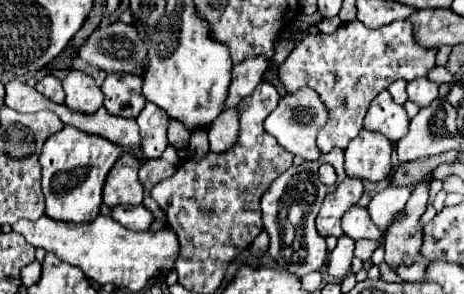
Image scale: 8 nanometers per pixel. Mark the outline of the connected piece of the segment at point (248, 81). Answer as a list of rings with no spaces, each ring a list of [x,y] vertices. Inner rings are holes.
[[[250,56],[232,68],[232,84],[230,94],[226,98],[226,108],[238,106],[242,98],[246,98],[260,82],[270,62],[266,56]]]

